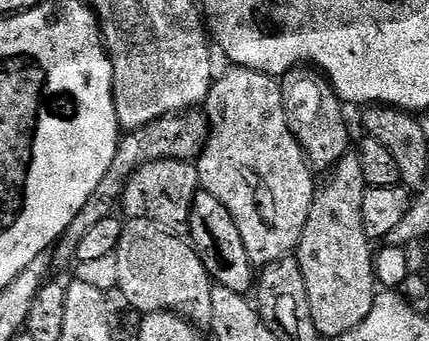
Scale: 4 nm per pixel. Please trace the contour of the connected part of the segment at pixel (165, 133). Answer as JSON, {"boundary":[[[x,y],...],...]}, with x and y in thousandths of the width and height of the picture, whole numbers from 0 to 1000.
{"boundary":[[[464,326],[406,331],[392,343],[366,349],[326,378],[289,387],[277,408],[273,455],[263,455],[263,478],[254,478],[254,501],[245,501],[245,525],[235,525],[235,537],[226,537],[226,560],[217,560],[217,572],[207,572],[198,607],[189,607],[189,619],[179,619],[170,654],[161,654],[161,666],[138,698],[133,727],[124,742],[126,762],[163,768],[172,757],[191,695],[221,657],[235,654],[235,642],[261,633],[270,622],[273,598],[287,581],[287,563],[301,525],[329,487],[338,478],[357,478],[366,466],[452,475],[462,463],[464,446],[478,431],[485,387],[483,346]]]}

